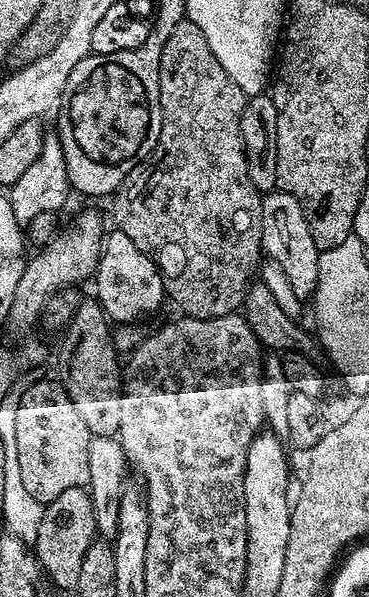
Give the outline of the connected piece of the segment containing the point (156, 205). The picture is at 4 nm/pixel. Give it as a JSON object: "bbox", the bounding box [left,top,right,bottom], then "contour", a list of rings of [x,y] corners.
{"bbox":[112,20,264,318],"contour":[[[189,20],[176,24],[176,28],[172,28],[172,36],[168,36],[168,44],[164,44],[164,52],[160,60],[160,108],[162,109],[160,140],[154,151],[139,166],[132,168],[132,172],[128,172],[128,176],[118,185],[112,198],[114,201],[113,225],[122,230],[124,236],[128,236],[132,244],[136,244],[136,248],[140,248],[156,263],[162,274],[165,297],[169,301],[171,298],[182,309],[179,311],[187,318],[219,318],[225,314],[235,313],[245,303],[246,289],[251,286],[264,254],[262,248],[263,195],[254,187],[248,176],[248,164],[240,132],[240,116],[246,107],[247,97],[247,94],[240,92],[236,80],[232,80],[232,76],[228,76],[228,72],[220,68],[220,60],[212,56],[212,48],[208,48],[208,40],[204,40],[204,32],[200,32],[200,28],[196,28],[196,24],[192,24]]]}

